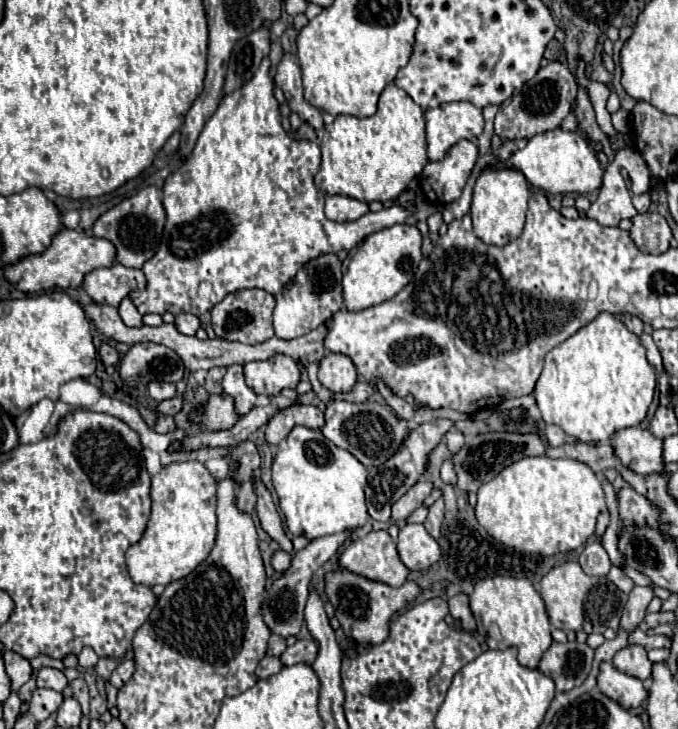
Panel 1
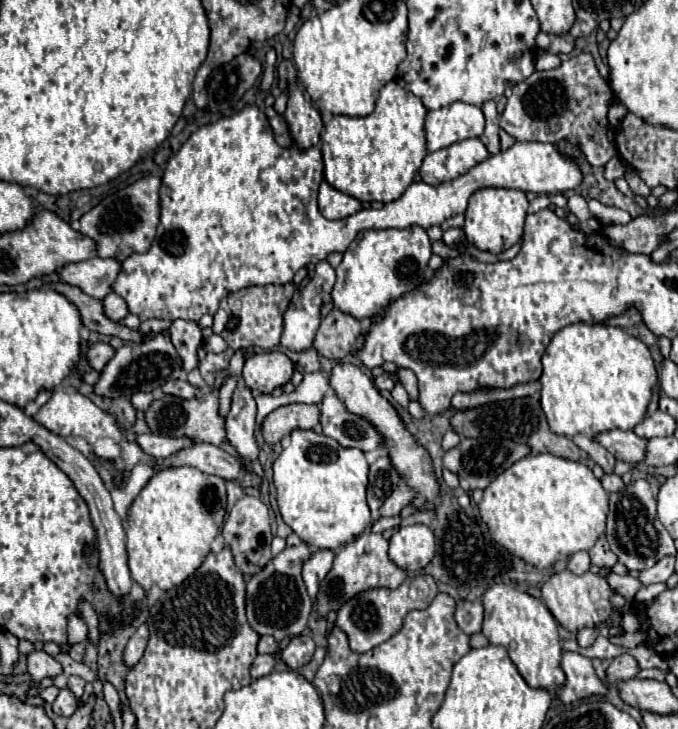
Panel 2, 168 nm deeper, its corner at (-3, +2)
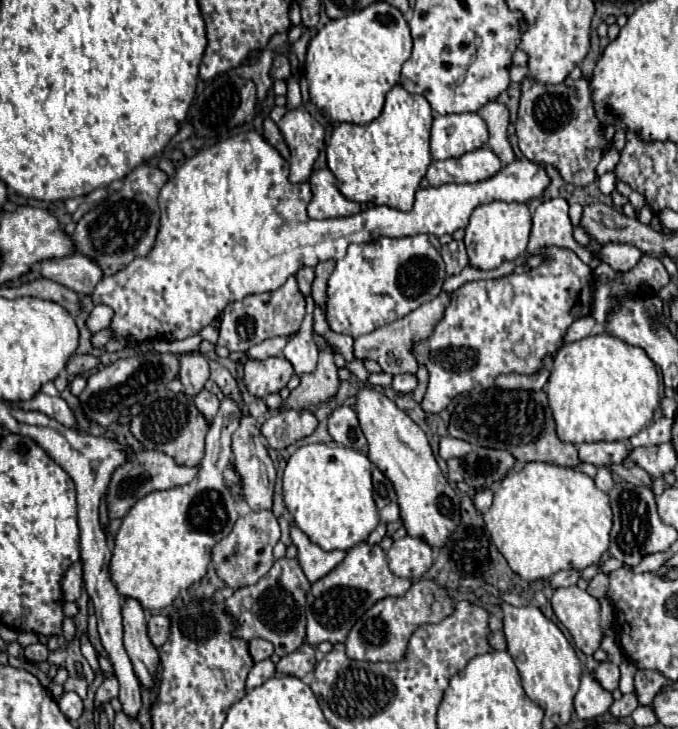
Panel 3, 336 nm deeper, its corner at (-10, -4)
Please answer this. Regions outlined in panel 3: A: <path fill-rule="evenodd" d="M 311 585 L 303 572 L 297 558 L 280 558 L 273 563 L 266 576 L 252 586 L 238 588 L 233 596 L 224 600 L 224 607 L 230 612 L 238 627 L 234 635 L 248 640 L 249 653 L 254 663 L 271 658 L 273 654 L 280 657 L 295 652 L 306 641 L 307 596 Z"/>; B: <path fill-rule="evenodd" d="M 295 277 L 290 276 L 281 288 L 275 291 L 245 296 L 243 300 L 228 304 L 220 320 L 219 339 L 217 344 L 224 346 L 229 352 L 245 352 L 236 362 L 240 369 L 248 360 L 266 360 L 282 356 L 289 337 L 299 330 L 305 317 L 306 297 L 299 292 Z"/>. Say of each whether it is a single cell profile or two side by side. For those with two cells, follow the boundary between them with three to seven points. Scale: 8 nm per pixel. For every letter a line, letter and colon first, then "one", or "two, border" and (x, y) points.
A: two, border (248, 641), (254, 637), (266, 639), (272, 645), (274, 653)
B: two, border (288, 337), (275, 336), (265, 339), (255, 343), (245, 352)

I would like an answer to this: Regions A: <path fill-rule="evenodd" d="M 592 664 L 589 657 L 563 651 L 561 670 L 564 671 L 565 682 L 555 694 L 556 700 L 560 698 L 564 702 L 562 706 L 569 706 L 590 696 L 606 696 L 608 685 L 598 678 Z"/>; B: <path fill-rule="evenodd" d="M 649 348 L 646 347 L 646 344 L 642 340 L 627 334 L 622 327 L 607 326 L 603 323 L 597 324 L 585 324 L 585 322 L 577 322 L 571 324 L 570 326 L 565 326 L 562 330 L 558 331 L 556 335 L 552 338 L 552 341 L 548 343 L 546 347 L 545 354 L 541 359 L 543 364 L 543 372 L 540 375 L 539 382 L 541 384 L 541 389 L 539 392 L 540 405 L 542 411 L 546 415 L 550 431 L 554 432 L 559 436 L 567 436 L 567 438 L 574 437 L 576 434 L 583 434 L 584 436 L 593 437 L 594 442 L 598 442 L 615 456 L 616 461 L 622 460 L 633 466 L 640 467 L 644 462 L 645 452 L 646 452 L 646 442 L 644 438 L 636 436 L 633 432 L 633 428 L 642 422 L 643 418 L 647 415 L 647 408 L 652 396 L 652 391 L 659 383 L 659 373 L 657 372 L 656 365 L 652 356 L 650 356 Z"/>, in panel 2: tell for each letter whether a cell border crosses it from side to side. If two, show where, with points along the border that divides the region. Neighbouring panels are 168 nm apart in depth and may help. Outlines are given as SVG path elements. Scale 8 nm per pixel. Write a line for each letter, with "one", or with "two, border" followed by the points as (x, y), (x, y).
A: one
B: two, border (632, 430), (615, 427), (597, 433), (593, 437)

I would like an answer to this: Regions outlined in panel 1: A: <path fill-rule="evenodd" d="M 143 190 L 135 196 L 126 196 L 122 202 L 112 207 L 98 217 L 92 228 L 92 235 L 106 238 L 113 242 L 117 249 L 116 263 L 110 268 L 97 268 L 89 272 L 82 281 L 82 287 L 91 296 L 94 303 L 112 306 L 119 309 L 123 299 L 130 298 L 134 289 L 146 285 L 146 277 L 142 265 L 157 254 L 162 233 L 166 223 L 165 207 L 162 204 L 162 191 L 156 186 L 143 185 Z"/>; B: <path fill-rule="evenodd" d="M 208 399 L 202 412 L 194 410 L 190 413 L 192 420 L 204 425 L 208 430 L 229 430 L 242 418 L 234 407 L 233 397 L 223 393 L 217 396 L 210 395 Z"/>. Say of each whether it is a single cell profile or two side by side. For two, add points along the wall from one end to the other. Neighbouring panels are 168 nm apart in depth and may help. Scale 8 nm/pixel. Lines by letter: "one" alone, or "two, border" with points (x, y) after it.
A: two, border (116, 263), (129, 267), (141, 269)
B: one

